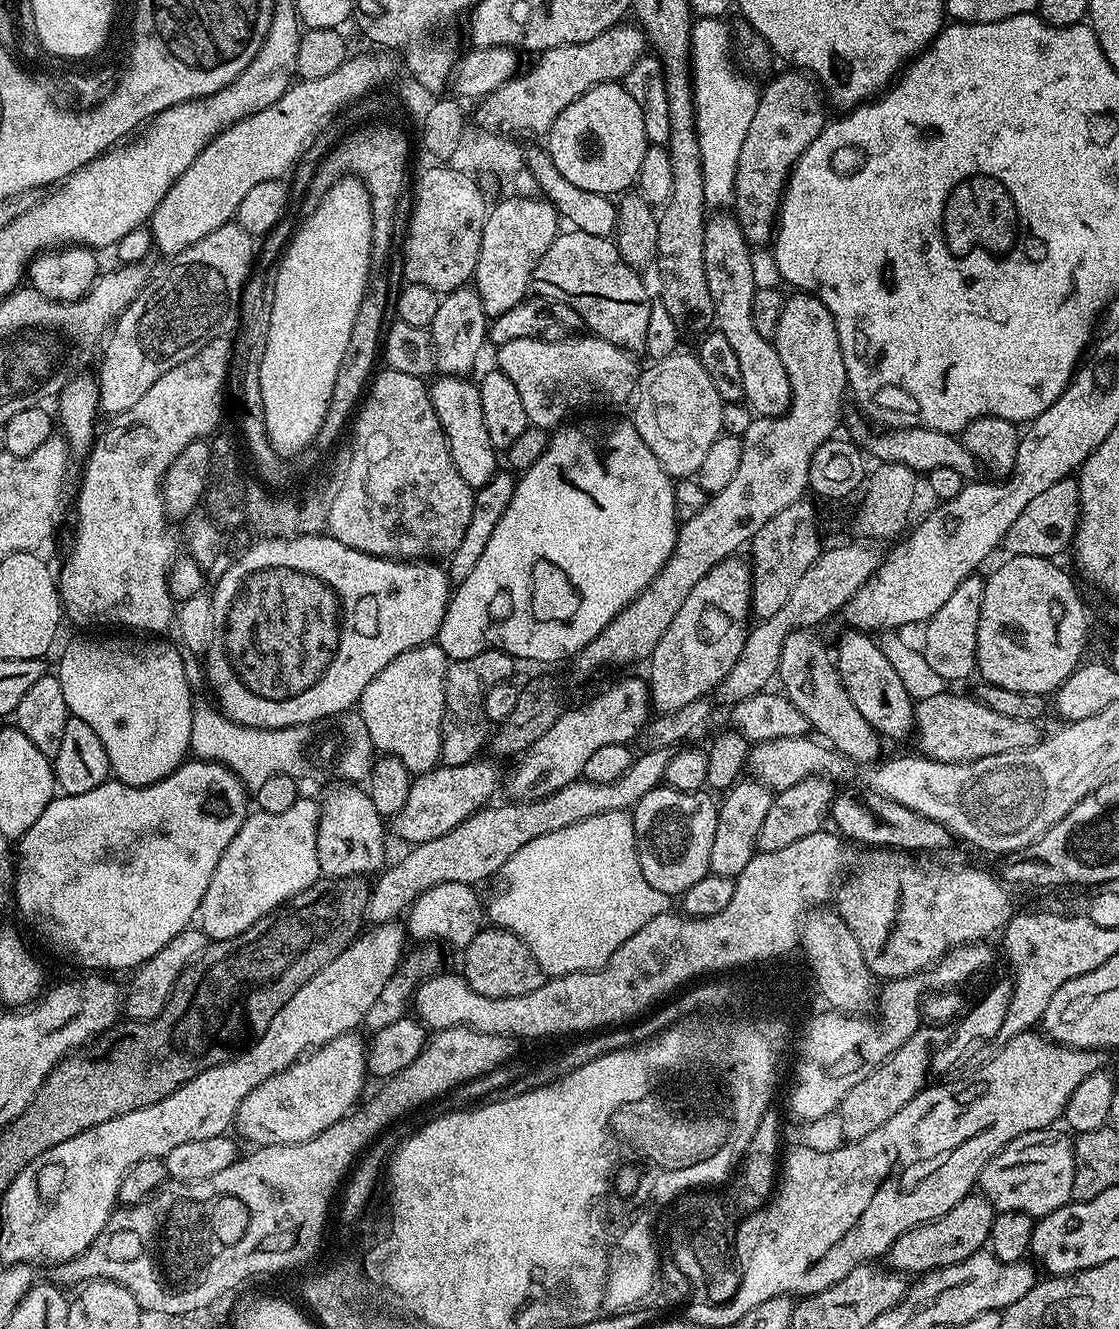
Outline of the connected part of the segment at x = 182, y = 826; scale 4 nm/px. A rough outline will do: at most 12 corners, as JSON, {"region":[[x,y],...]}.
{"region":[[189,759],[57,795],[14,908],[88,968],[197,919],[250,793]]}

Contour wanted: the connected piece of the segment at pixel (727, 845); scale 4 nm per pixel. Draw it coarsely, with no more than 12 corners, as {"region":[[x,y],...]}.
{"region":[[741,778],[716,813],[713,876],[740,875],[756,855],[772,789]]}

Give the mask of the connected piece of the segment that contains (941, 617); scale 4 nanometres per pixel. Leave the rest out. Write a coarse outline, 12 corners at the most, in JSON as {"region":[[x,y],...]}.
{"region":[[967,576],[923,625],[945,682],[976,672],[984,580]]}

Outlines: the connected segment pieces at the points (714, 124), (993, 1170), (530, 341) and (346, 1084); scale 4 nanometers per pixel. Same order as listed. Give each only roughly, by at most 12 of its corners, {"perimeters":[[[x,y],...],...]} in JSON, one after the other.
{"perimeters":[[[723,19],[697,23],[694,91],[704,203],[733,203],[761,94],[728,61]],[[1023,1132],[980,1172],[996,1212],[1073,1199],[1073,1141]],[[591,334],[514,338],[495,367],[529,425],[628,404],[642,371]],[[350,1031],[250,1090],[235,1131],[297,1144],[345,1119],[368,1076]]]}

